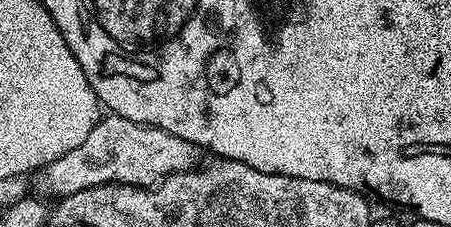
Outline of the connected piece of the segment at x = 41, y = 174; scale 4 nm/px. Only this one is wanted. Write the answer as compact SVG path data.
M110 113L99 118L97 125L76 149L68 149L64 157L39 167L33 172L34 187L39 196L65 197L89 187L118 183L123 187L155 187L170 175L191 170L199 162L199 148L159 127L149 127Z

